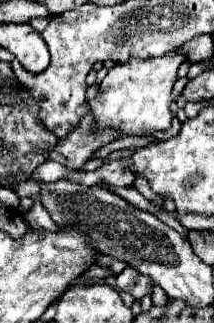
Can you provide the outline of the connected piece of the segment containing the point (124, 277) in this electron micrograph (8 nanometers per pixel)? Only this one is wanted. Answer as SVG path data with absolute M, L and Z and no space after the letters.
M126 267L118 277L116 277L116 285L122 291L128 291L132 297L142 299L144 295L152 293L152 285L150 285L150 277L142 277L134 267Z

